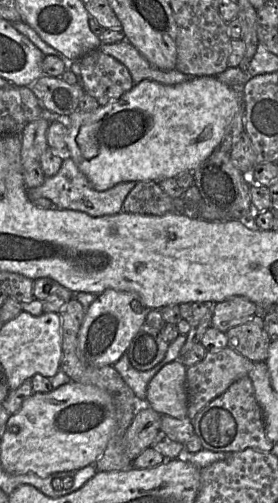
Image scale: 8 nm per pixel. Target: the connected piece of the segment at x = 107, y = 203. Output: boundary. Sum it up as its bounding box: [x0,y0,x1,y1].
[27,157,138,217]

